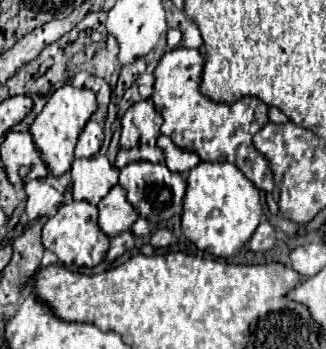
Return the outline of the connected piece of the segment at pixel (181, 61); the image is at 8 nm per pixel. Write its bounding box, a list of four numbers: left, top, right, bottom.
[153,47,273,191]

